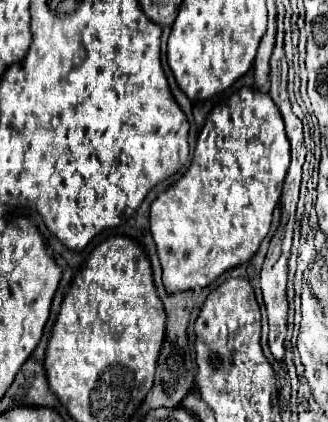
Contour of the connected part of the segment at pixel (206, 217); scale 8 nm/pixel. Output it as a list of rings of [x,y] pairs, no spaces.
[[[242,88],[226,102],[212,108],[198,136],[192,164],[180,180],[152,202],[150,210],[150,232],[162,264],[164,286],[170,294],[206,288],[222,272],[244,264],[256,254],[270,230],[272,212],[280,198],[288,166],[290,142],[282,116],[268,94],[262,94],[256,88]]]

